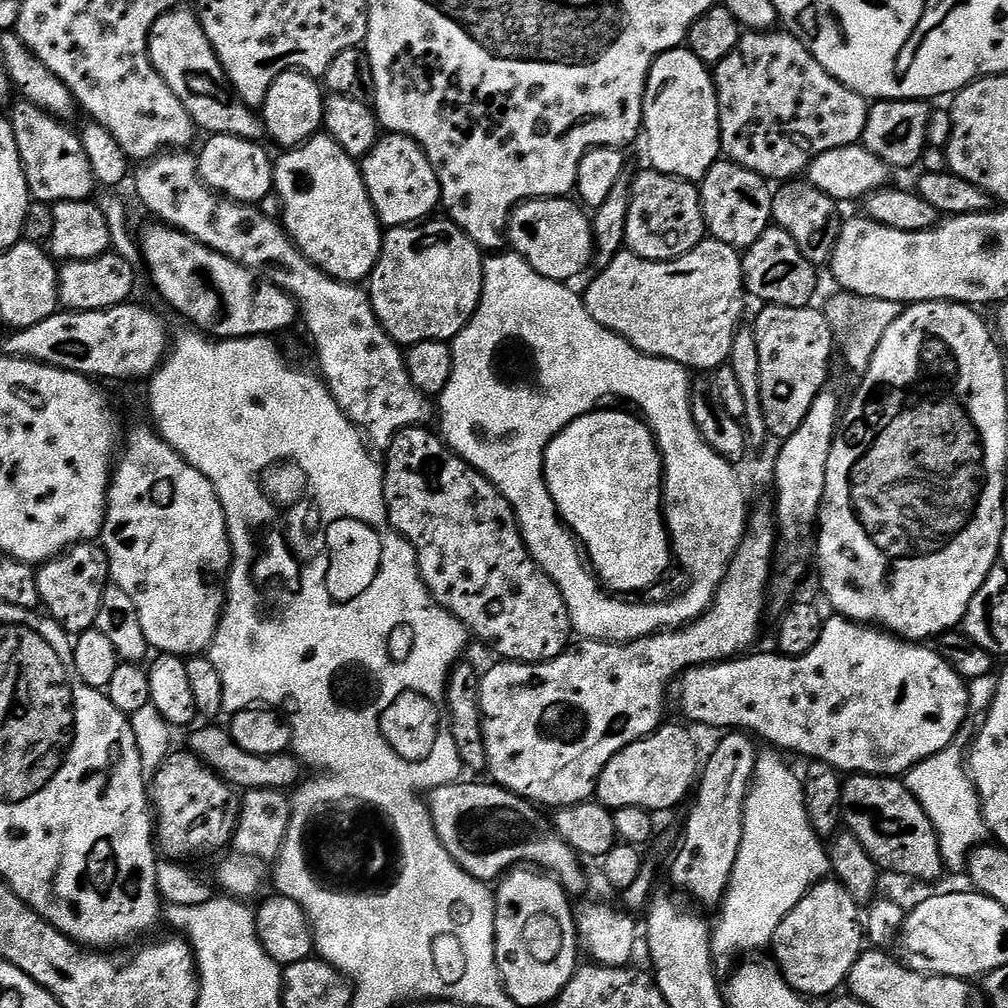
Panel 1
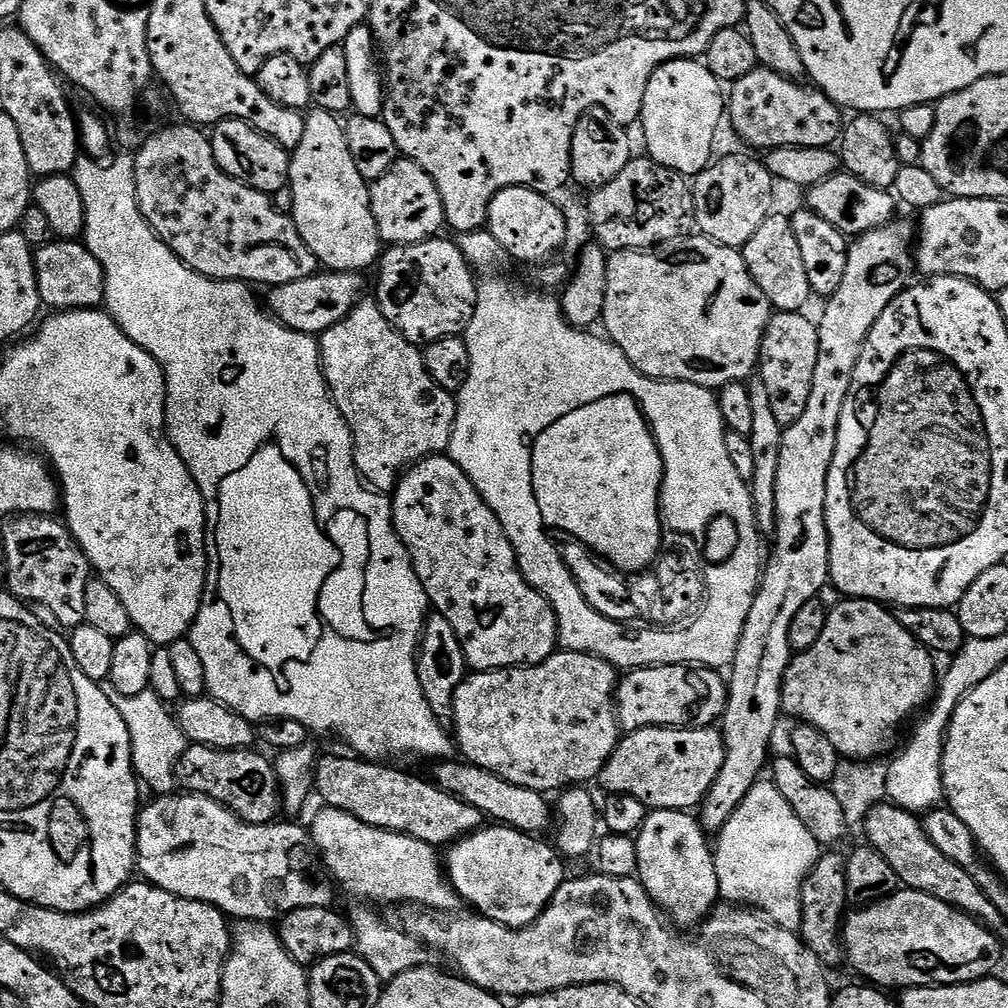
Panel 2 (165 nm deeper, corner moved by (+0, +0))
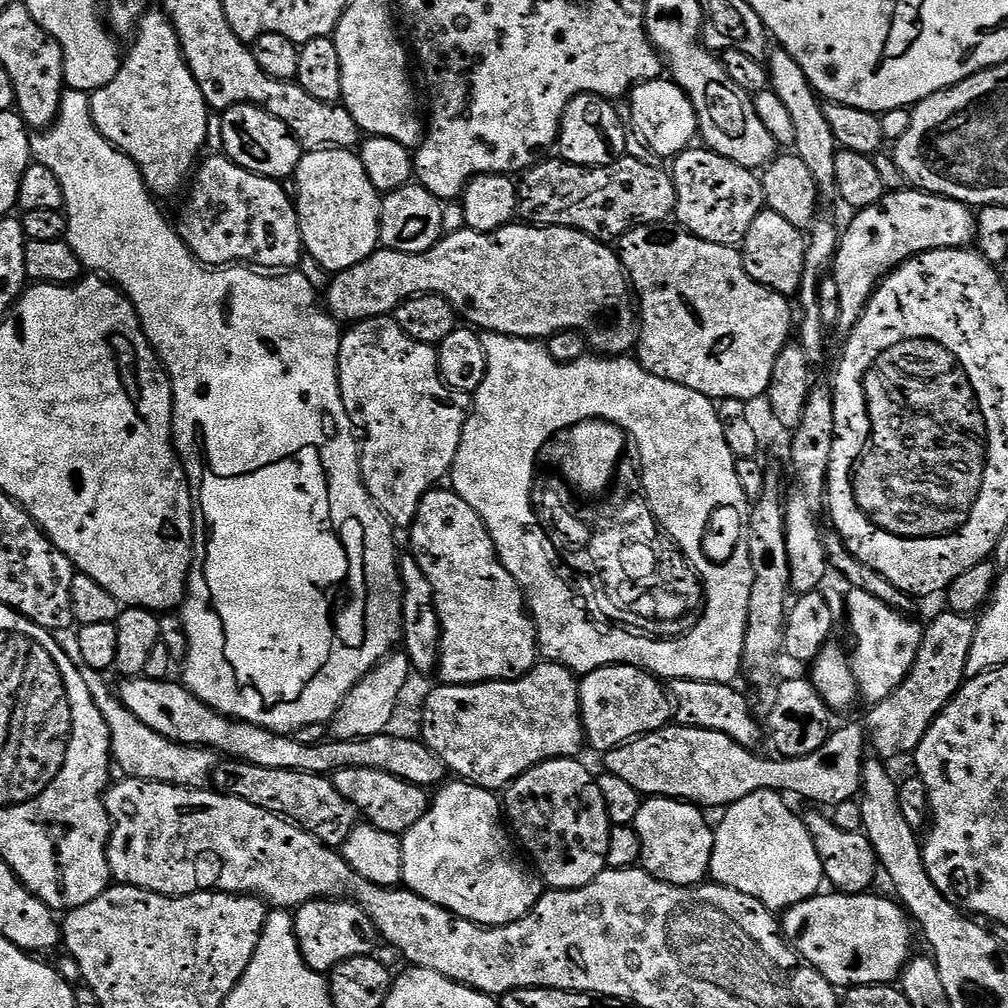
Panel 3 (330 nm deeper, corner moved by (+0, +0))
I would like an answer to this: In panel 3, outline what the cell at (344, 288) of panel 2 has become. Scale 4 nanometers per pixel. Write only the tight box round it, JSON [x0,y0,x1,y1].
[326,222,638,358]

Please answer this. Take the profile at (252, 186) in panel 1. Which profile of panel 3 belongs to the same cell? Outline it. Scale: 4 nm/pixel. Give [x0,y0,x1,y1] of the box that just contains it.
[219,104,302,182]

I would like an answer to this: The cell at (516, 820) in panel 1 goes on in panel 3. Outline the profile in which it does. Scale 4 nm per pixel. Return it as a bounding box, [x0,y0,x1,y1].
[331,768,430,837]

